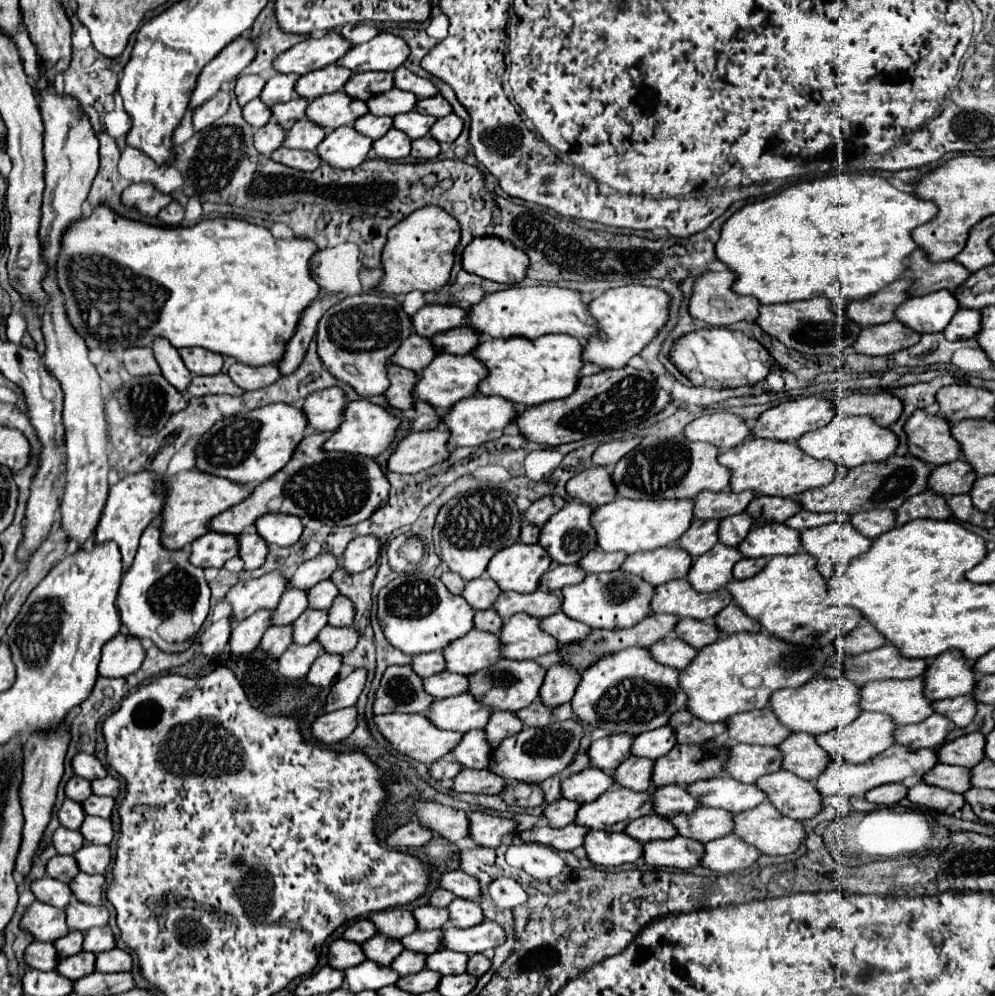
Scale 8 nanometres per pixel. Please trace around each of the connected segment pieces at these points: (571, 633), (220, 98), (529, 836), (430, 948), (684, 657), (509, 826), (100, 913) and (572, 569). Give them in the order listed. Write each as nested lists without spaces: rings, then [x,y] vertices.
[[[556,612],[554,616],[548,616],[542,620],[542,624],[546,624],[546,632],[550,630],[550,634],[554,634],[554,638],[560,644],[570,644],[574,640],[582,640],[584,636],[590,636],[592,628],[588,624],[580,624],[576,620],[570,620],[564,612]]]
[[[220,90],[216,96],[212,96],[210,100],[206,100],[202,106],[198,106],[194,110],[194,128],[202,130],[206,126],[210,126],[214,120],[218,120],[230,106],[230,94]]]
[[[568,824],[564,828],[540,826],[528,832],[520,832],[520,838],[524,842],[538,842],[538,844],[544,844],[556,850],[574,850],[584,844],[586,832],[590,832],[590,828],[582,828],[578,824]]]
[[[442,928],[430,930],[430,932],[418,932],[416,930],[410,936],[404,936],[400,942],[404,944],[406,950],[432,954],[432,952],[438,952],[442,948]]]
[[[674,634],[658,640],[648,650],[652,652],[654,660],[658,660],[660,664],[680,668],[680,670],[686,668],[686,664],[690,664],[690,660],[694,660],[698,652],[696,648],[690,648],[690,644],[682,644],[682,640],[678,640],[678,636]]]
[[[472,812],[470,814],[470,836],[480,846],[498,848],[506,836],[516,836],[518,822],[510,818],[492,816],[486,812]]]
[[[72,900],[70,906],[66,908],[66,922],[70,930],[80,930],[80,932],[88,932],[90,928],[94,928],[96,924],[106,926],[110,912],[104,904],[100,906],[90,906],[90,904],[82,904],[78,900]]]
[[[558,564],[552,570],[548,570],[546,576],[542,576],[542,588],[556,590],[568,584],[578,584],[584,578],[586,578],[586,572],[578,564]]]

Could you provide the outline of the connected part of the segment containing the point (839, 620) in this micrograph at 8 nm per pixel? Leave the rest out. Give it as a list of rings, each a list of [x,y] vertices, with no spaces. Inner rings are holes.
[[[798,552],[792,556],[774,556],[770,558],[770,562],[766,564],[766,568],[762,572],[758,572],[754,578],[748,580],[734,580],[726,586],[726,590],[734,596],[734,602],[752,618],[760,620],[762,628],[766,632],[772,632],[788,642],[794,644],[832,644],[836,638],[850,634],[862,620],[864,616],[850,606],[830,606],[822,600],[822,596],[826,594],[826,580],[822,576],[818,576],[818,570],[814,570],[814,560],[810,560],[810,556],[806,556],[806,552]]]

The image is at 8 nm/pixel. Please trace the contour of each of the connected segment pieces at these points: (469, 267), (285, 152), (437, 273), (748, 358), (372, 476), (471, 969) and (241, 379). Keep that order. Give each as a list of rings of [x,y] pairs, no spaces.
[[[486,236],[474,238],[464,248],[462,266],[466,272],[492,282],[520,284],[526,278],[528,256],[508,240]]]
[[[278,148],[270,154],[270,158],[274,162],[280,162],[284,166],[296,168],[296,170],[306,170],[312,172],[320,166],[320,156],[316,152],[308,152],[308,150],[290,150],[290,148]]]
[[[426,206],[414,210],[402,222],[398,222],[390,232],[386,246],[382,250],[382,278],[374,286],[376,292],[390,296],[402,296],[414,290],[434,292],[448,284],[450,270],[454,264],[454,248],[460,240],[458,222],[438,206]]]
[[[702,328],[678,338],[670,348],[670,360],[694,386],[706,386],[712,390],[752,386],[776,368],[774,358],[760,342],[726,328]]]
[[[330,432],[306,436],[302,444],[298,444],[298,448],[294,450],[290,464],[282,468],[282,472],[276,472],[270,480],[258,484],[244,502],[214,516],[208,524],[208,530],[236,536],[242,534],[242,530],[252,526],[260,516],[268,512],[292,514],[298,518],[316,518],[318,504],[320,504],[318,520],[326,526],[350,526],[370,518],[388,500],[390,484],[384,472],[374,462],[374,458],[352,456],[344,452],[324,452],[322,444],[326,442],[328,436]]]
[[[474,954],[474,956],[470,956],[466,972],[480,978],[482,974],[486,974],[490,970],[490,966],[492,966],[492,960],[486,954]]]
[[[236,362],[230,366],[228,376],[244,390],[258,390],[268,384],[274,384],[274,380],[280,378],[278,364],[266,364],[266,366],[246,366],[242,362]]]

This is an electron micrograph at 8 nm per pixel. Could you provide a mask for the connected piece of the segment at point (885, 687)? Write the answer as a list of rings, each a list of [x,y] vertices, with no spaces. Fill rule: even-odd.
[[[922,676],[908,680],[874,680],[870,684],[864,684],[860,702],[862,710],[890,714],[896,724],[918,724],[926,720],[934,714],[934,708],[930,708],[930,704],[932,700],[926,700],[926,694],[922,692]]]

